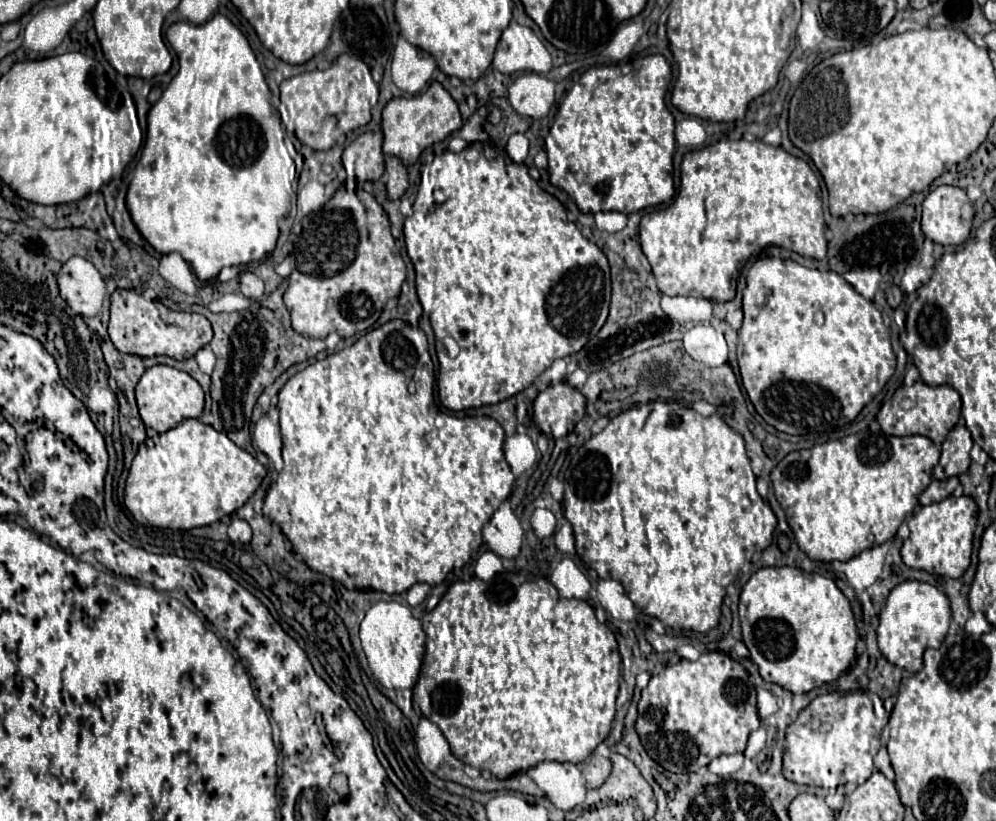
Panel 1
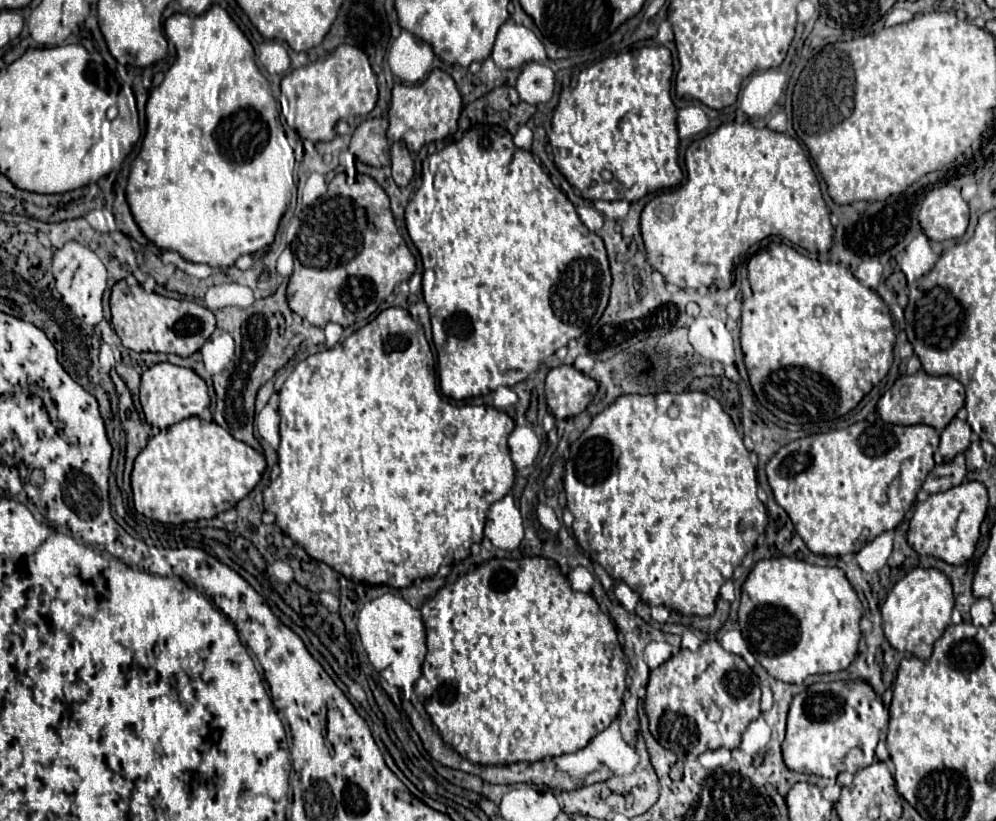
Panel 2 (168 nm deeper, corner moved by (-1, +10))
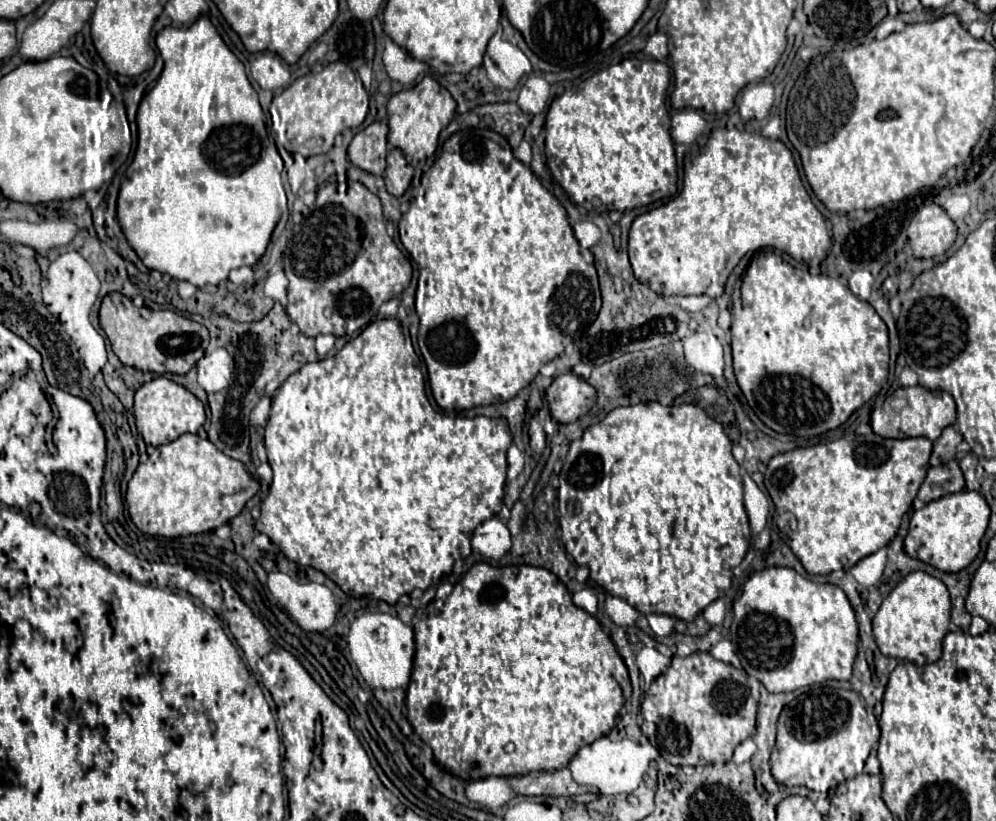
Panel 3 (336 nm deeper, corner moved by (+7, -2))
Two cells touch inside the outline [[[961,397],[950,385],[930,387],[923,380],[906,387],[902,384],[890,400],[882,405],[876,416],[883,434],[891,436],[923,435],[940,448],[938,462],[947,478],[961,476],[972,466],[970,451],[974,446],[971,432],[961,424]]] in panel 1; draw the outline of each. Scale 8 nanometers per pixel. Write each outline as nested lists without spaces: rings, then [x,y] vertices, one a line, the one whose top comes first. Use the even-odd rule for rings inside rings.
[[[923,380],[906,387],[902,384],[890,400],[882,405],[876,416],[883,434],[891,436],[923,435],[931,439],[933,444],[942,448],[947,434],[961,423],[961,397],[950,385],[930,387]]]
[[[961,423],[953,427],[947,438],[943,440],[942,448],[940,448],[940,461],[938,462],[947,478],[961,476],[966,471],[969,471],[972,466],[970,459],[970,451],[974,446],[971,432]]]

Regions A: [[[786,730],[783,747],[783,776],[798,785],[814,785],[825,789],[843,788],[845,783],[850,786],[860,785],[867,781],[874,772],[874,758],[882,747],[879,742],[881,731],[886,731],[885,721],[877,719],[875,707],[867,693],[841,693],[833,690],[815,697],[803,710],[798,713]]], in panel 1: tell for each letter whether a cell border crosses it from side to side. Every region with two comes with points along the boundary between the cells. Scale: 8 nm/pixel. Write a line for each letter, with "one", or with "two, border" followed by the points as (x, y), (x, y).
A: one

